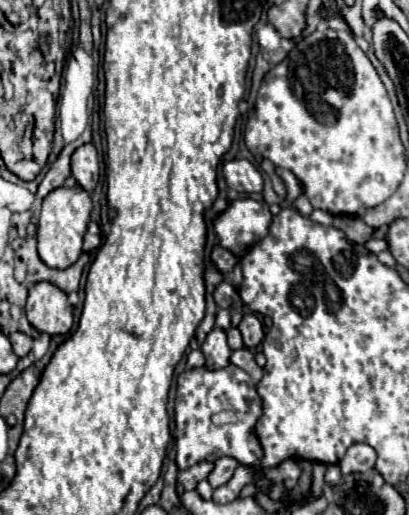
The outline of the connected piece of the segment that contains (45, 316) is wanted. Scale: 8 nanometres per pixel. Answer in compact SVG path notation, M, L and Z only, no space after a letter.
M38 282L30 288L26 316L36 330L50 336L68 334L74 320L66 292L52 282Z

